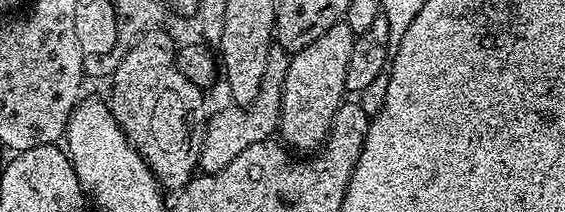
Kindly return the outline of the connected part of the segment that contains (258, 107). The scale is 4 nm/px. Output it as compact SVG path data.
M273 46L268 55L268 69L255 103L248 107L227 106L221 112L213 111L209 115L199 162L199 167L205 173L211 174L230 166L230 162L234 162L234 158L238 158L238 154L242 154L242 150L246 150L254 142L262 142L277 135L280 126L280 99L284 93L289 59L288 52L279 46Z

